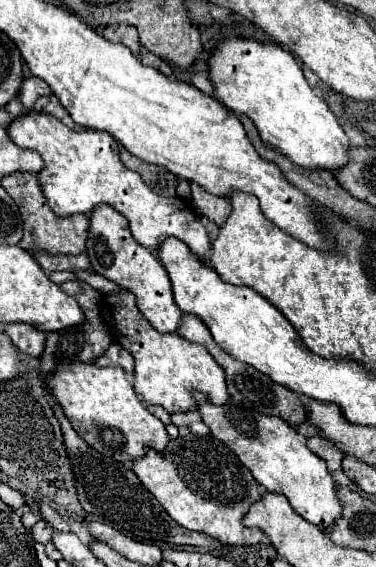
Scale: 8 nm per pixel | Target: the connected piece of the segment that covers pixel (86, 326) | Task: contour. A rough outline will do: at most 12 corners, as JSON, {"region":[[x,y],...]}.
{"region":[[82,281],[60,285],[78,299],[84,323],[46,333],[42,379],[60,363],[94,363],[112,343],[100,293]]}

